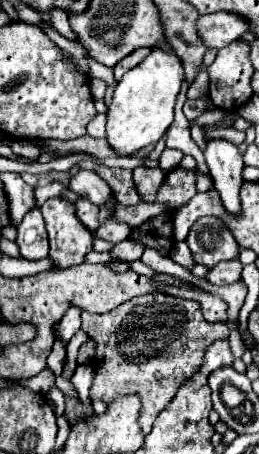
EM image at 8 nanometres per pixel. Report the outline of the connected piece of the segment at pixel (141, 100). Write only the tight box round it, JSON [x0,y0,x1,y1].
[106,50,182,158]

